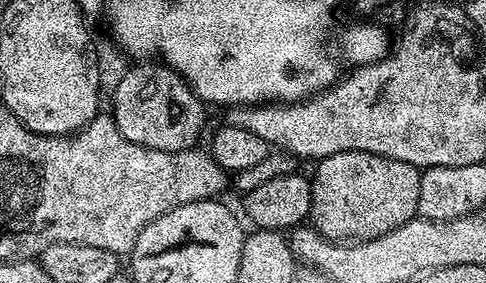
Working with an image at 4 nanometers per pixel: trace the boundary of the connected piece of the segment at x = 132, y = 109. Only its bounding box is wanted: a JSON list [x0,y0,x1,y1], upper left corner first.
[111,62,206,152]

